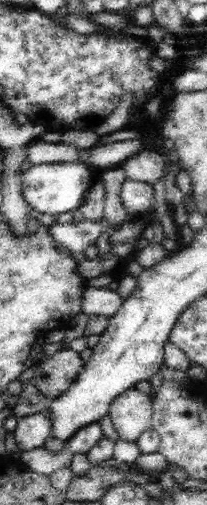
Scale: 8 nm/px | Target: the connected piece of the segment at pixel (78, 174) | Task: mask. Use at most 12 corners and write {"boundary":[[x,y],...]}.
{"boundary":[[81,160],[25,166],[22,192],[37,213],[83,203],[96,178]]}

